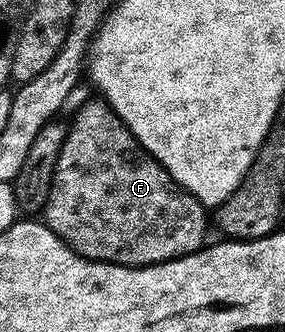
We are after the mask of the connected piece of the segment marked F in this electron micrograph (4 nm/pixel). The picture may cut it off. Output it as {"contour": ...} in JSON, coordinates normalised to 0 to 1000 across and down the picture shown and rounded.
{"contour":[[[323,301],[298,310],[277,331],[260,334],[253,355],[263,358],[246,358],[228,446],[214,446],[214,482],[200,482],[193,497],[186,578],[172,578],[172,614],[158,636],[158,678],[242,750],[270,759],[288,777],[309,777],[316,789],[365,789],[400,801],[547,801],[551,795],[604,789],[625,777],[646,777],[716,750],[719,732],[730,726],[730,720],[723,723],[726,669],[733,681],[730,623],[691,605],[635,554],[621,554],[621,542],[607,542],[596,518],[474,419],[460,389],[425,361],[425,349],[411,349],[411,337],[396,337],[389,316],[358,301]]]}

